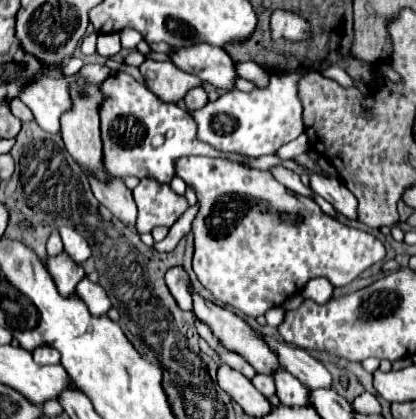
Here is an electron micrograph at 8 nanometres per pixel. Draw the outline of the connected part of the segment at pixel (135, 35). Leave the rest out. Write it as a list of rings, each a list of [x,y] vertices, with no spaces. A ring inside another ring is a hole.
[[[126,28],[119,32],[122,48],[135,48],[143,40],[142,35],[134,29]]]

